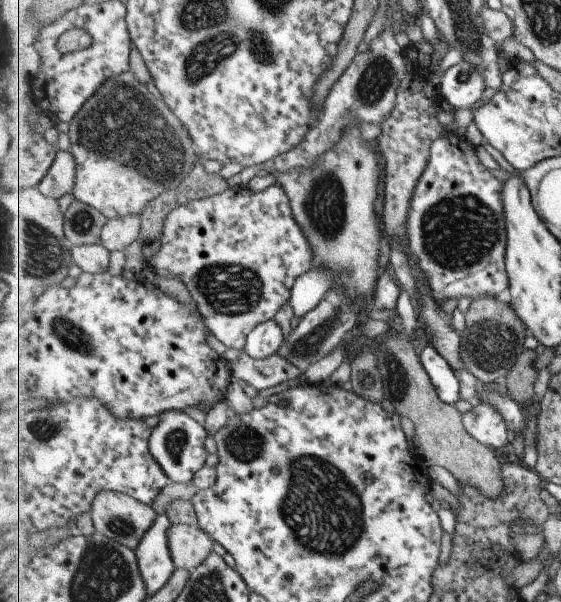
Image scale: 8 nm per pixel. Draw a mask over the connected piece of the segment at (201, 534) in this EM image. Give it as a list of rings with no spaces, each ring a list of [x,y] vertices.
[[[173,524],[170,541],[176,569],[194,570],[214,552],[212,537],[199,526]]]

